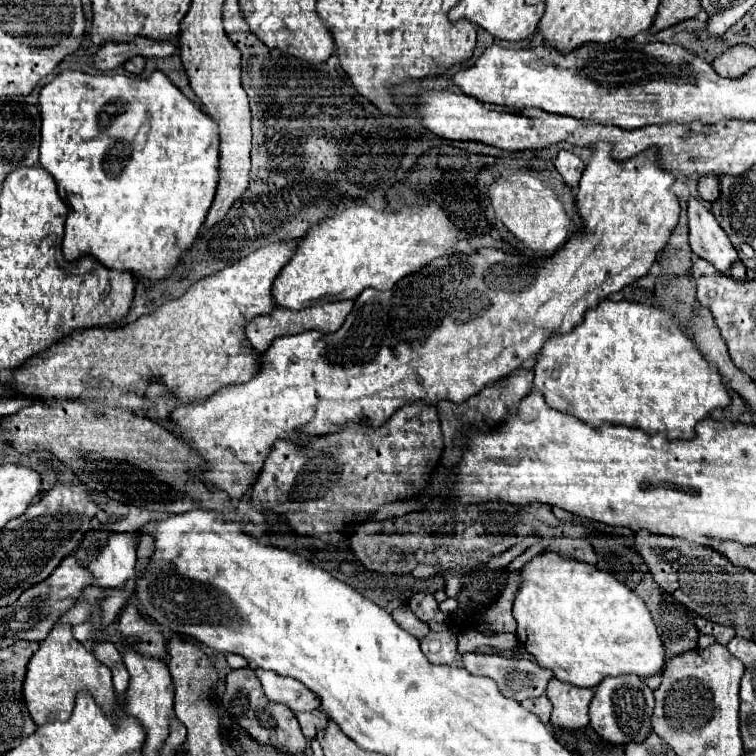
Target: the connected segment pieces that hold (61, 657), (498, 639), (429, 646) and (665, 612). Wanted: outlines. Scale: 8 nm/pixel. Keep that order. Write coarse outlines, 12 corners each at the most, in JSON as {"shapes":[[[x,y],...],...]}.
{"shapes":[[[53,627],[23,683],[35,725],[67,721],[79,689],[119,711],[111,669]],[[513,633],[493,635],[493,647],[505,651],[517,645]],[[449,629],[429,631],[421,651],[433,665],[451,665],[457,637]],[[655,585],[635,589],[653,615],[667,661],[697,647],[693,615]]]}

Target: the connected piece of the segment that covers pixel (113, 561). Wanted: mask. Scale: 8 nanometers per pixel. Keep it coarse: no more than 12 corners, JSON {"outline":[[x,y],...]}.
{"outline":[[113,533],[91,561],[97,587],[123,587],[135,571],[135,533]]}

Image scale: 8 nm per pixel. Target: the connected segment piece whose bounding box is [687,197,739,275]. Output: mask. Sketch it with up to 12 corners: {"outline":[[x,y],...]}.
{"outline":[[689,199],[689,243],[729,275],[733,243],[701,201]]}

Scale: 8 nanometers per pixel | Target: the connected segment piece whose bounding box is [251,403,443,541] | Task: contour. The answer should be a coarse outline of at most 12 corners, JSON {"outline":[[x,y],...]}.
{"outline":[[437,409],[279,439],[251,489],[297,535],[345,541],[423,489]]}

